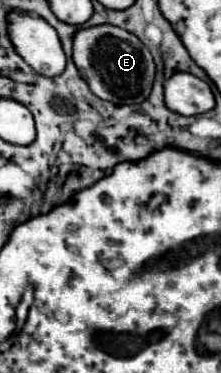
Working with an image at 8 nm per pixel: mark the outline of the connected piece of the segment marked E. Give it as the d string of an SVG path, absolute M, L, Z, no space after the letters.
M103 24L81 28L73 40L73 60L91 92L113 104L141 104L149 98L155 80L155 62L147 46L131 32Z

